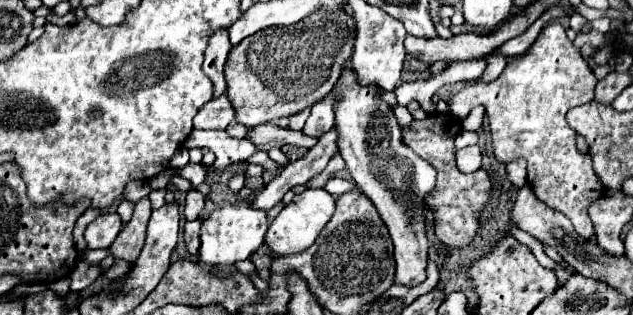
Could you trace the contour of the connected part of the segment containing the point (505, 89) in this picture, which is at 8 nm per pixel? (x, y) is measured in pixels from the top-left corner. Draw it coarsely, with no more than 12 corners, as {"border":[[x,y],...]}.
{"border":[[558,22],[490,84],[494,154],[528,160],[534,194],[582,238],[606,188],[566,112],[598,80]]}

